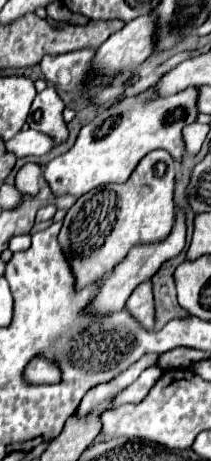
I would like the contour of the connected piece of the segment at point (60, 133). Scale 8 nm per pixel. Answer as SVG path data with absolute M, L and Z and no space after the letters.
M49 84L43 92L39 92L39 94L35 96L35 100L33 100L33 104L31 104L31 112L29 112L27 124L29 124L31 128L39 130L39 132L45 132L45 134L53 136L53 138L55 138L55 142L59 144L59 142L63 142L63 140L67 138L67 126L65 126L63 116L61 116L63 108L65 108L65 104L63 104L61 96L59 96L59 94L57 94L57 90Z

